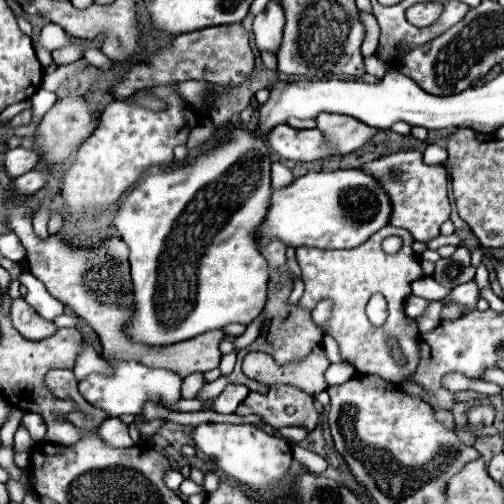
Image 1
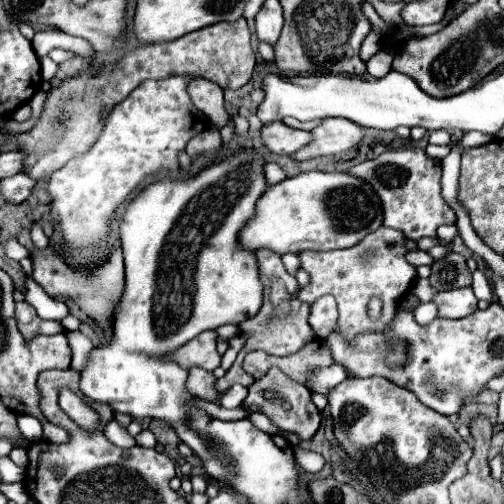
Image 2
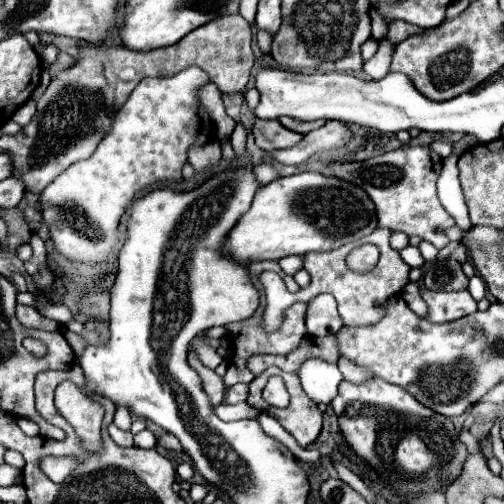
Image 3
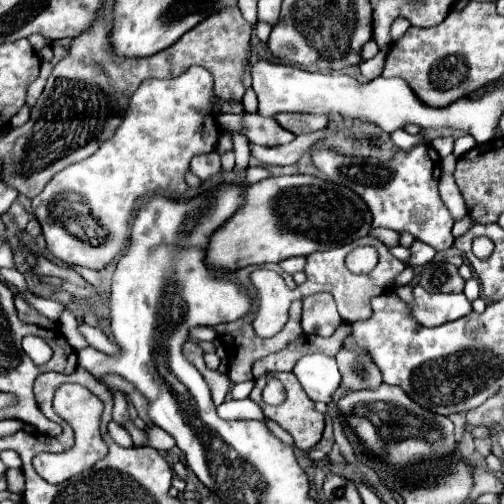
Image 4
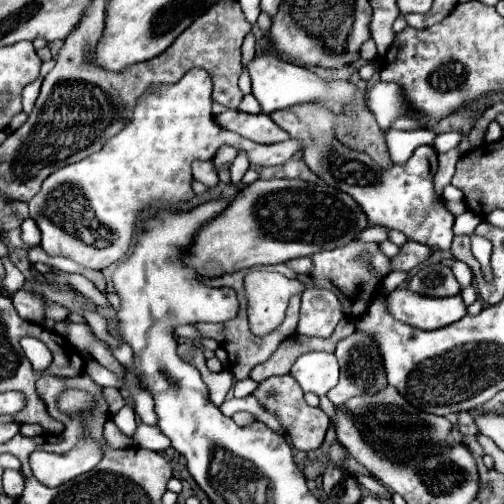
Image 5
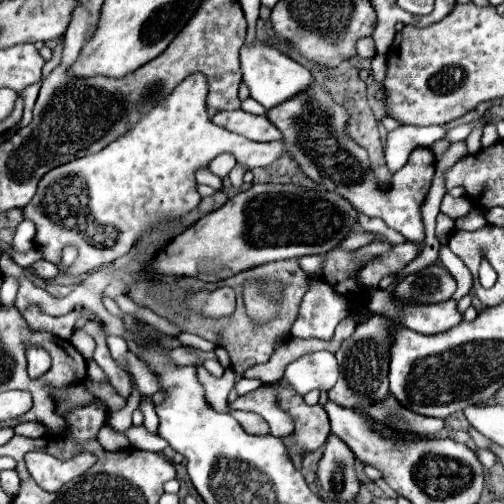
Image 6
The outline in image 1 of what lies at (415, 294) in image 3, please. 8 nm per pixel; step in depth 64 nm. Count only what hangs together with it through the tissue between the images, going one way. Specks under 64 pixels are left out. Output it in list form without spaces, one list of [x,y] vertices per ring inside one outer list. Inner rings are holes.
[[[440,301],[431,302],[426,313],[416,320],[420,332],[427,332],[439,325],[442,306]]]

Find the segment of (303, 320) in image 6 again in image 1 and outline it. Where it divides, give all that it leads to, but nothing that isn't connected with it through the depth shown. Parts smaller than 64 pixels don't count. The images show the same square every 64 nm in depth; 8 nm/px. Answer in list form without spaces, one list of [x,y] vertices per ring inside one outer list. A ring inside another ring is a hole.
[[[330,300],[318,302],[318,306],[316,306],[314,312],[312,312],[312,318],[314,318],[314,322],[316,322],[318,326],[324,326],[324,324],[326,324],[326,320],[328,320],[328,316],[330,316],[330,308],[332,308],[332,302],[330,302]]]

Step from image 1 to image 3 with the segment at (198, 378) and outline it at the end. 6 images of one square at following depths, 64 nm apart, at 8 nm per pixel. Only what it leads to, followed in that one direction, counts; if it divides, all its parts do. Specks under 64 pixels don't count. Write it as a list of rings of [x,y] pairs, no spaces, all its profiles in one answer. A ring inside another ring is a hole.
[[[192,352],[188,354],[188,364],[198,372],[200,380],[202,380],[202,384],[204,384],[204,392],[208,394],[210,404],[212,404],[212,406],[222,404],[222,400],[224,400],[224,390],[226,390],[222,378],[220,378],[214,370],[208,370],[204,364],[200,364],[200,360],[198,360]]]

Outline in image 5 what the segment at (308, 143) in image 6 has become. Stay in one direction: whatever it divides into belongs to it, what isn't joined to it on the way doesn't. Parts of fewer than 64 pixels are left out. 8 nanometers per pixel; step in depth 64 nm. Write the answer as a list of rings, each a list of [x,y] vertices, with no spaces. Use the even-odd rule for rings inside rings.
[[[318,104],[296,106],[288,110],[278,110],[270,118],[286,130],[292,138],[306,140],[302,154],[306,164],[314,174],[326,180],[330,186],[348,192],[366,212],[370,224],[380,224],[384,228],[400,230],[410,240],[422,242],[426,246],[436,246],[438,250],[448,250],[452,244],[454,216],[438,200],[434,190],[434,174],[438,170],[438,152],[432,146],[420,146],[404,164],[392,164],[386,170],[374,172],[374,160],[364,152],[356,152],[334,140],[332,126],[336,116]]]

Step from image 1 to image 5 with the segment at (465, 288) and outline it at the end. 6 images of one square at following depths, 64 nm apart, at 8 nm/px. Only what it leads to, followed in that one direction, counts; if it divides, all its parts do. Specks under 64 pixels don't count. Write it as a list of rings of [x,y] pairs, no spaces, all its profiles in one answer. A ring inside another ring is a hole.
[[[398,288],[390,294],[384,294],[388,296],[388,308],[390,312],[398,318],[398,320],[404,320],[416,328],[422,328],[422,330],[434,330],[434,328],[442,328],[446,324],[452,324],[456,320],[460,320],[464,314],[466,314],[466,304],[462,300],[460,294],[456,296],[446,296],[446,298],[432,298],[432,296],[420,296],[412,290],[406,290],[406,288]]]

